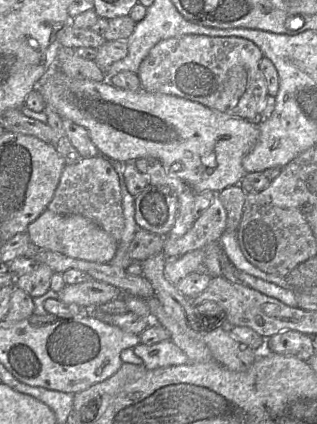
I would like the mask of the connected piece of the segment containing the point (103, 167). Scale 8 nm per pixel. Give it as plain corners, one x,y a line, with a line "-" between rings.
99,154
96,157
83,158
78,163
66,165
47,210
60,215
81,215
90,219
119,243
122,239
124,216
119,175
113,163

